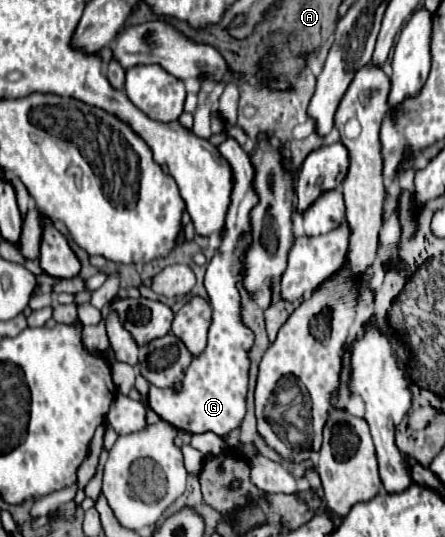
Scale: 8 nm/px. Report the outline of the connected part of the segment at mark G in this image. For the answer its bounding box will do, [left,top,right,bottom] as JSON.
[148,137,256,437]

